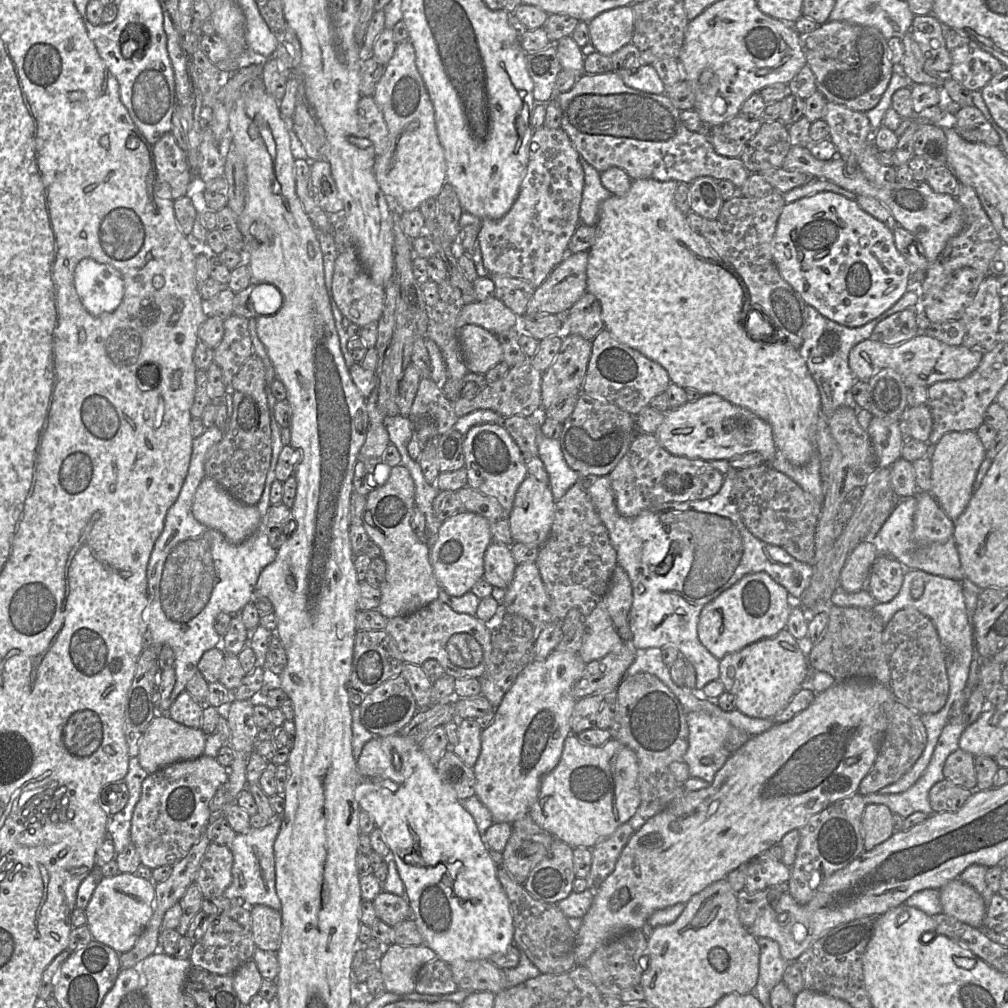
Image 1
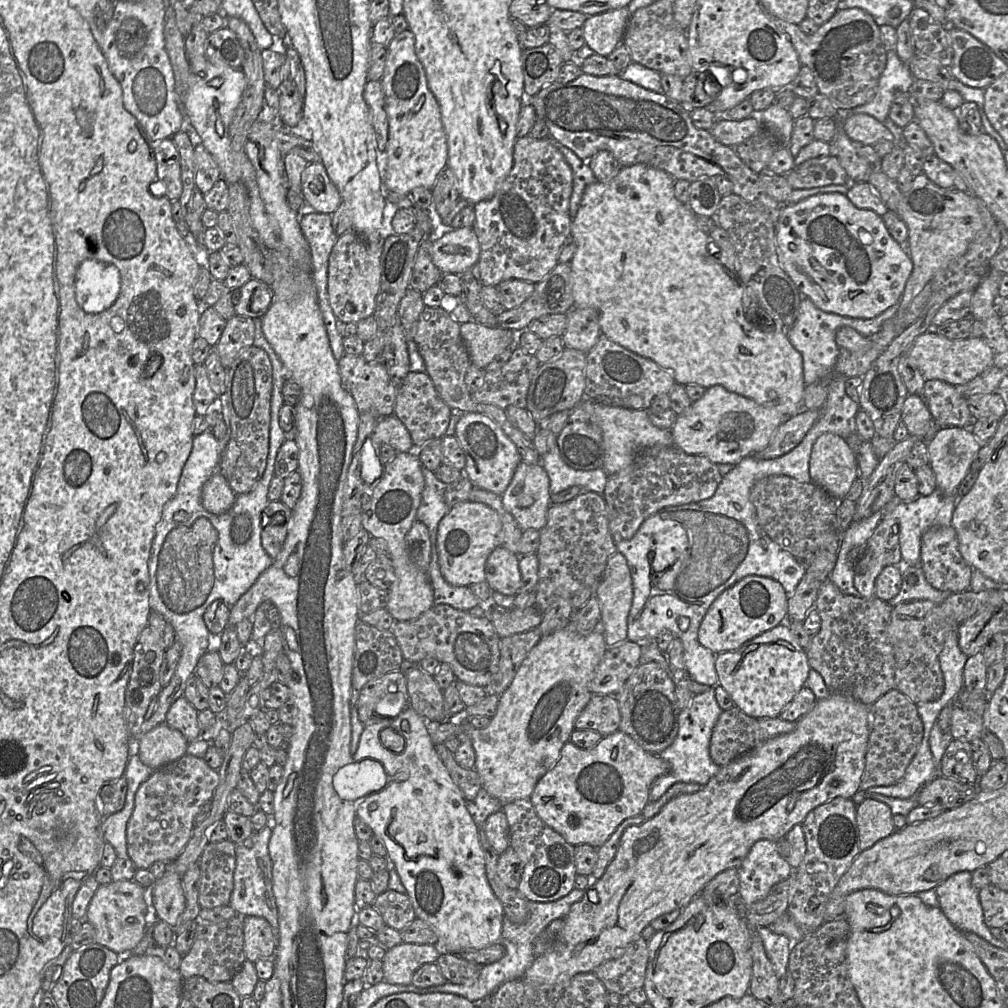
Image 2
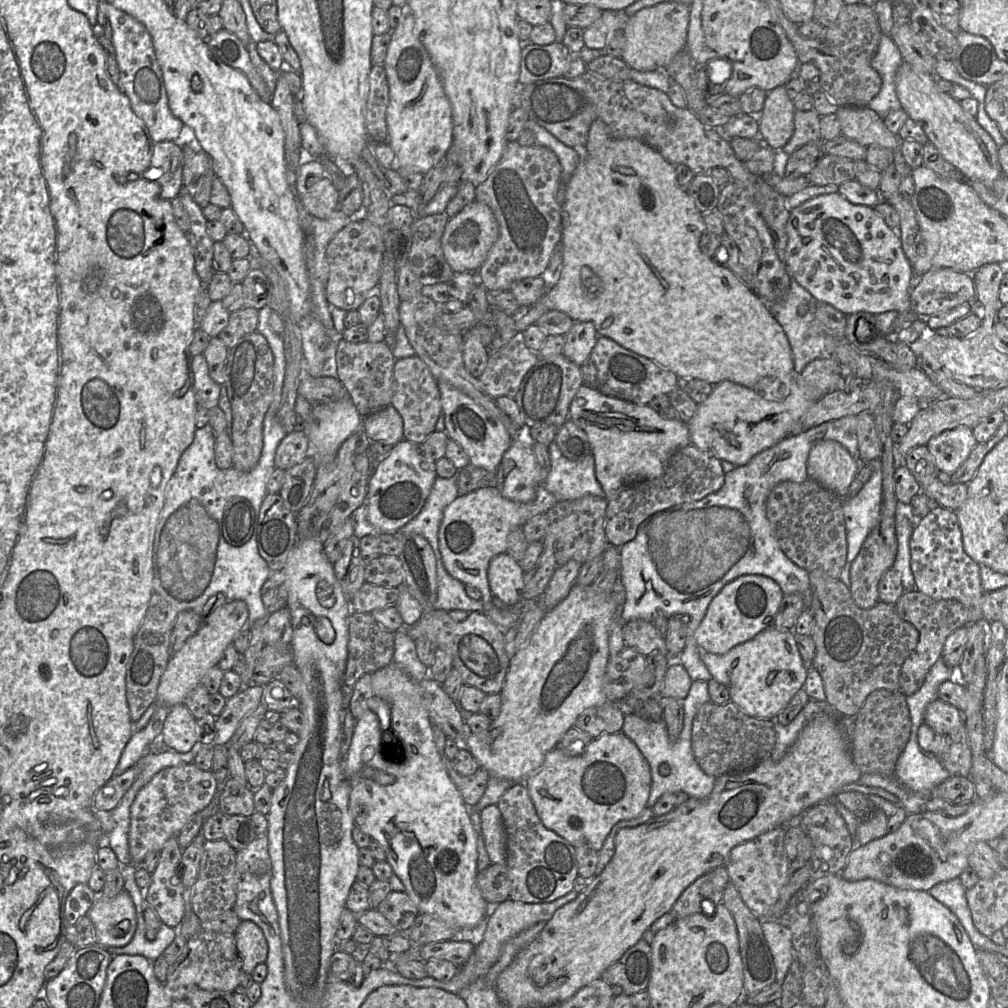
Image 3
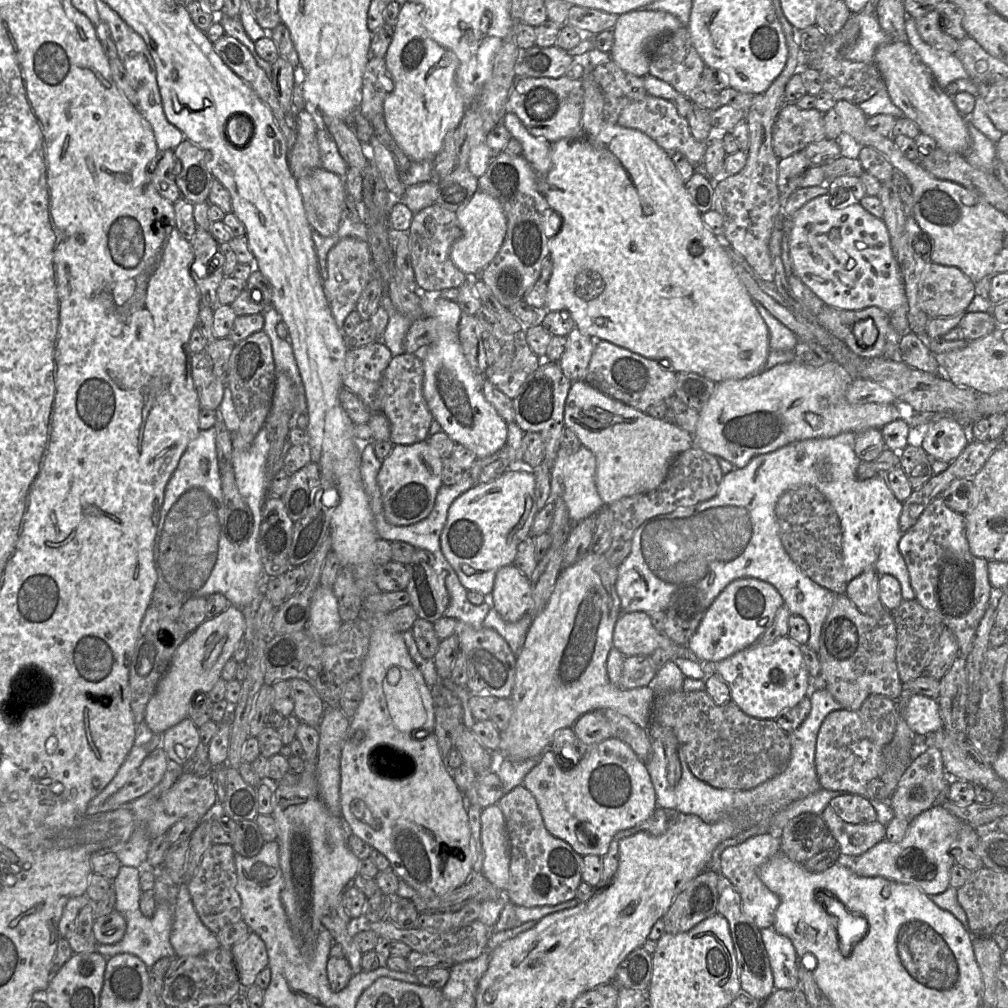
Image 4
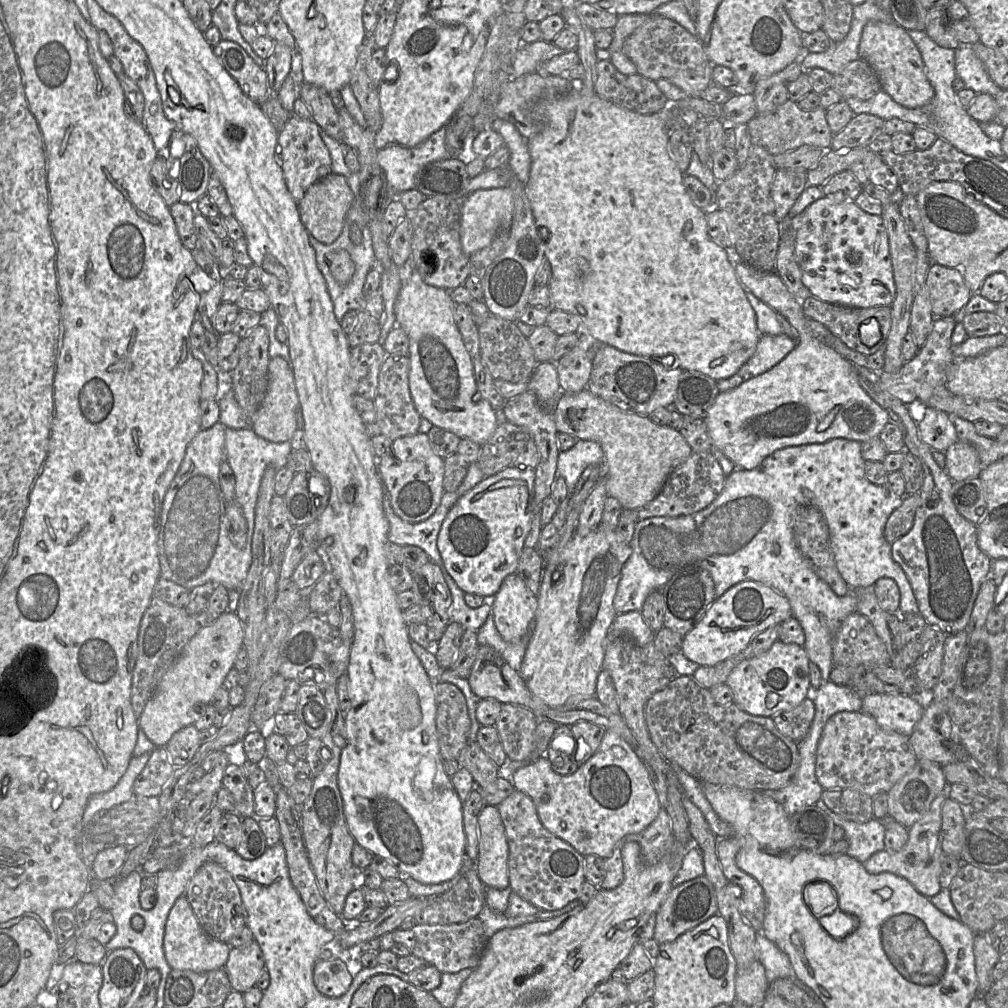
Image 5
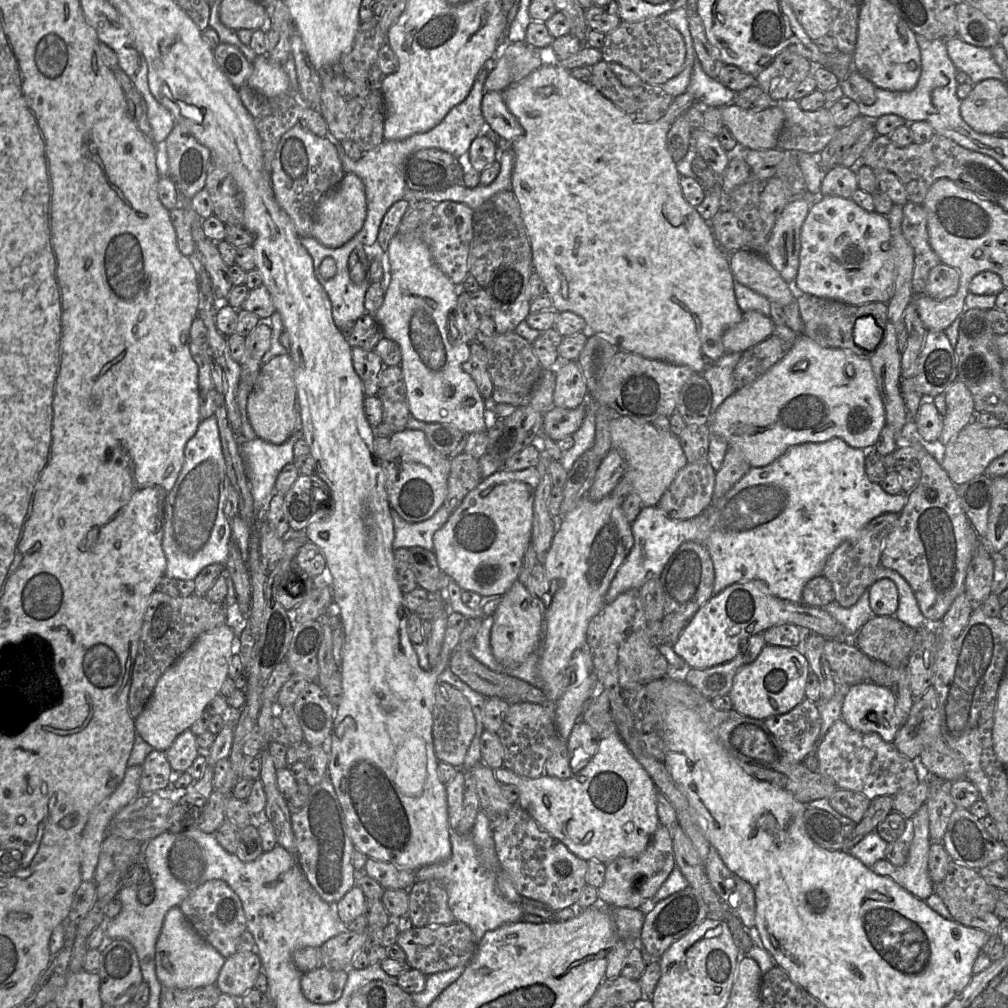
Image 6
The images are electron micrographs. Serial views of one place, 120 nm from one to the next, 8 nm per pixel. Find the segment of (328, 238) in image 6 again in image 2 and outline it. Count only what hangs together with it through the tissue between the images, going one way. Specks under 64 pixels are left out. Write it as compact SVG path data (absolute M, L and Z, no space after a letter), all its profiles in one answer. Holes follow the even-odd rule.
M320 162L307 164L301 184L303 199L317 212L333 214L342 203L337 188Z

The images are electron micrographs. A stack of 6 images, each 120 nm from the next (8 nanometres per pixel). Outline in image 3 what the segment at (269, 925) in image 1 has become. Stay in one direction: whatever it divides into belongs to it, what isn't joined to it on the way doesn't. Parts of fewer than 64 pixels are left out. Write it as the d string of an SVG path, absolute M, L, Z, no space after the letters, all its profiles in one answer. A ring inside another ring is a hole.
M242 920L235 937L243 974L251 976L256 966L267 960L267 940L261 928L250 920Z

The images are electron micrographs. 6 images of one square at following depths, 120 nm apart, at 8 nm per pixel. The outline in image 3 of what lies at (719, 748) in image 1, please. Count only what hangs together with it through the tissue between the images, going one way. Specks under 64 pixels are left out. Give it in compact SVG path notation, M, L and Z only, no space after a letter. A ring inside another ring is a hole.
M693 681L687 697L683 700L684 722L683 729L676 741L670 741L664 721L643 719L635 714L624 715L622 733L625 734L639 748L648 761L651 770L651 791L646 807L653 807L660 797L666 793L684 792L690 798L706 799L711 794L716 778L707 775L698 765L691 745L693 719L699 707L710 701L708 683ZM661 764L669 765L669 775L663 776L659 772Z

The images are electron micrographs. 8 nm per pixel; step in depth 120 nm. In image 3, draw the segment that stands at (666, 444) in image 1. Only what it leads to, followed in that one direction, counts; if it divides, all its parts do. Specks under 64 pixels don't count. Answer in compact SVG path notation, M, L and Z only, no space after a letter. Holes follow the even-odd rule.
M729 380L721 381L713 387L707 399L697 405L694 416L687 423L691 444L735 467L743 466L754 455L789 436L794 425L813 403L804 396L795 380L783 400L768 400L753 388Z

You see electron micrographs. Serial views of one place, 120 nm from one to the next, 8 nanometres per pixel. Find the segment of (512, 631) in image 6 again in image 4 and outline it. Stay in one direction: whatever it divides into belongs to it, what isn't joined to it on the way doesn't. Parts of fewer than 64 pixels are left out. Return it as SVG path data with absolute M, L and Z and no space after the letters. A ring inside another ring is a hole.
M514 564L497 571L491 595L492 607L507 622L516 622L532 611L529 578Z

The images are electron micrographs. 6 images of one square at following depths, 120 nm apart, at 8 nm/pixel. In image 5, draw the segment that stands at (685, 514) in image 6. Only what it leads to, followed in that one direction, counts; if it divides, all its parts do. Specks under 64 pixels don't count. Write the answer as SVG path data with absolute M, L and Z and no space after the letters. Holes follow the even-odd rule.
M711 451L692 452L667 478L659 494L645 506L633 510L635 522L650 517L678 517L690 515L707 507L721 493L726 476Z

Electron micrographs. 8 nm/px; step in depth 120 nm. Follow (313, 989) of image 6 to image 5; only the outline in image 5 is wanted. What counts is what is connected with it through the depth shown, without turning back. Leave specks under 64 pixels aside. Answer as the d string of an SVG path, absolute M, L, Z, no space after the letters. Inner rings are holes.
M349 959L318 960L313 970L313 982L317 990L329 998L344 995L353 980L358 965L351 965Z

